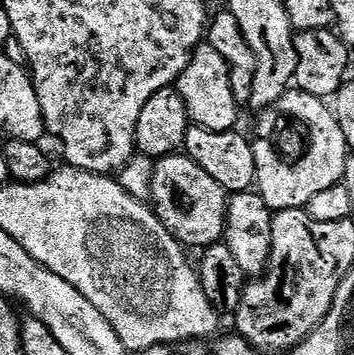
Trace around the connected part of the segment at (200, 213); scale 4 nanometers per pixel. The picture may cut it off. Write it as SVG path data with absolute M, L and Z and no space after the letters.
M183 152L167 154L153 165L150 205L160 223L185 248L215 246L224 237L224 217L228 211L226 191Z

